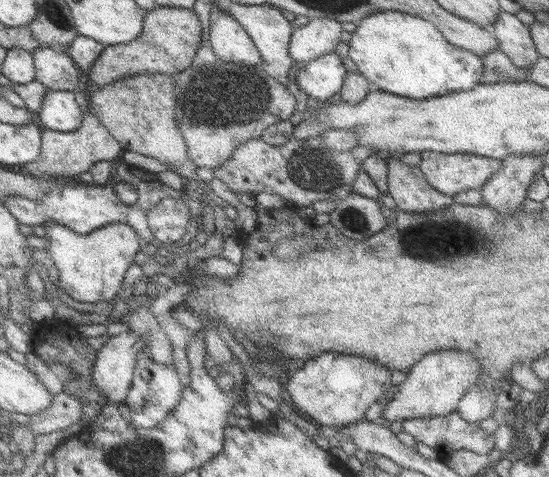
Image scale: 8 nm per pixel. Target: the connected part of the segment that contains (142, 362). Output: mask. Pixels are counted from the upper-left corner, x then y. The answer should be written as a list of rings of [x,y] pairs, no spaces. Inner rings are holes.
[[[144,356],[137,358],[132,375],[133,381],[127,399],[124,400],[124,404],[130,409],[129,422],[138,428],[155,429],[165,422],[169,412],[173,412],[173,408],[179,404],[186,385],[184,378],[176,370],[163,364],[155,364]]]

